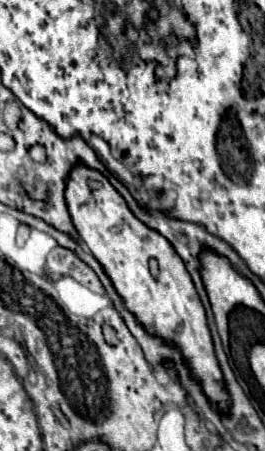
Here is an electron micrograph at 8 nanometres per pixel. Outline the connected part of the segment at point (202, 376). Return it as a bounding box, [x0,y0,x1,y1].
[65,165,231,415]

